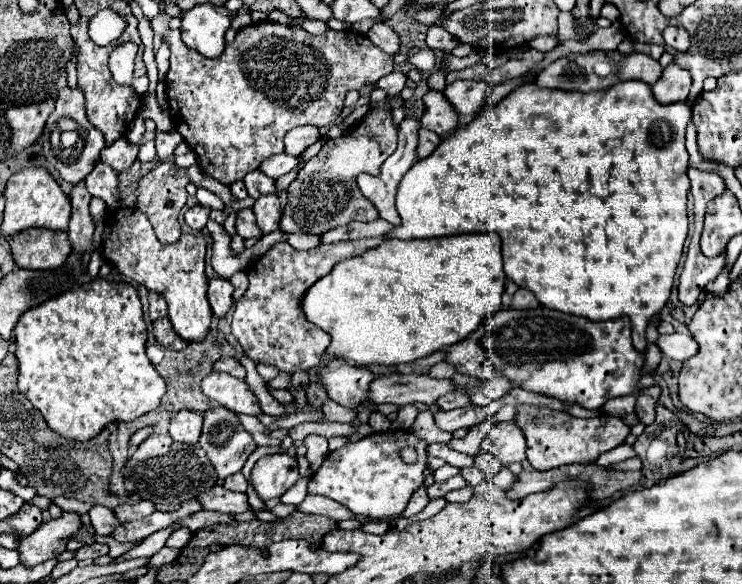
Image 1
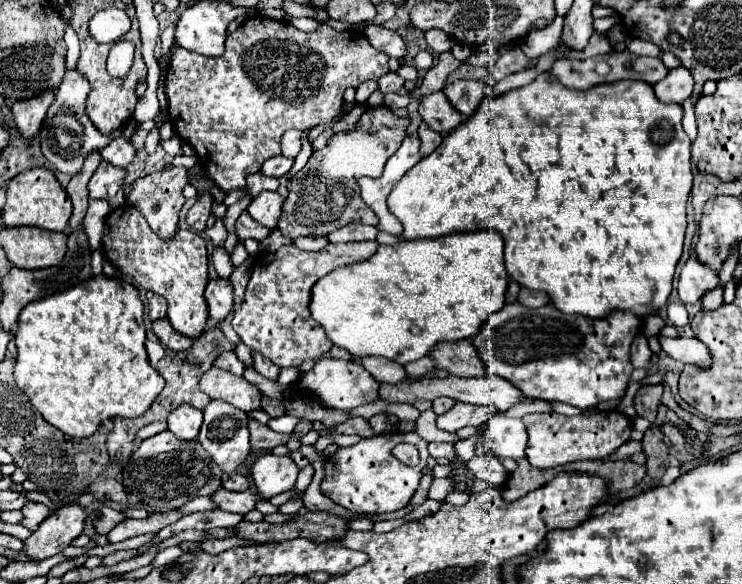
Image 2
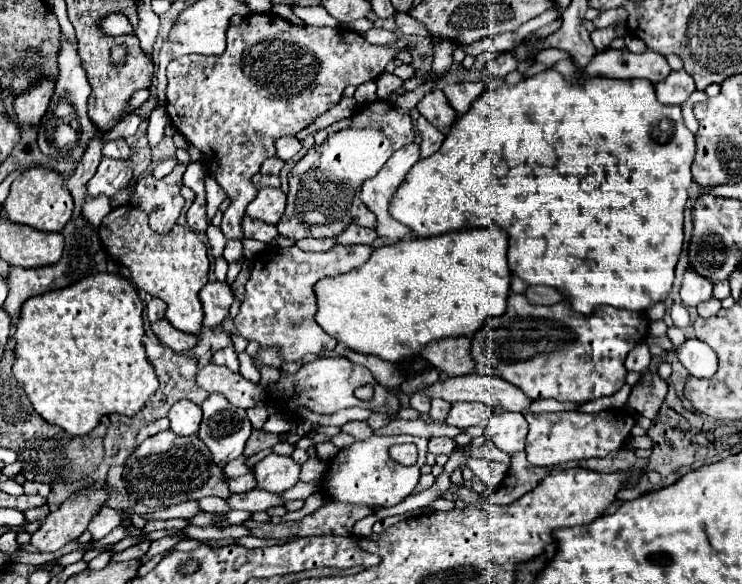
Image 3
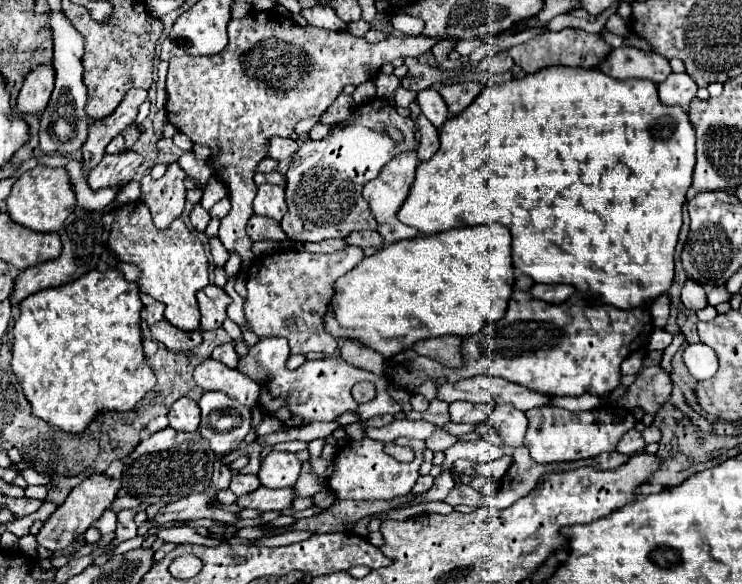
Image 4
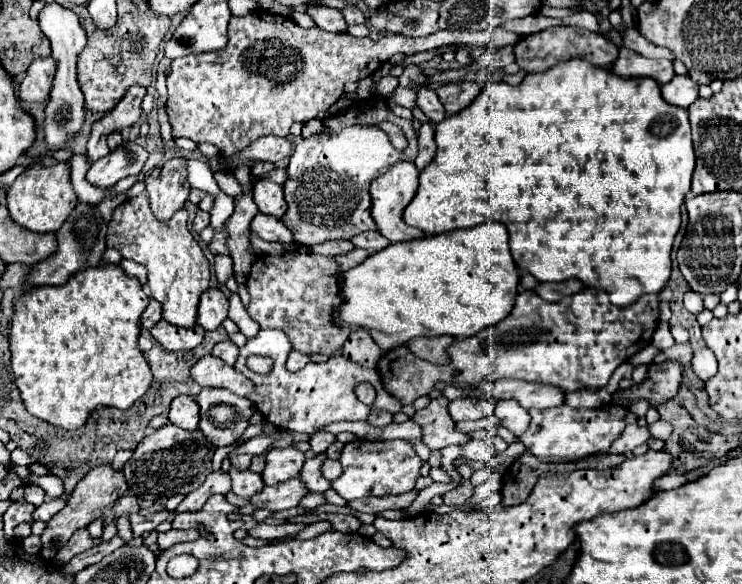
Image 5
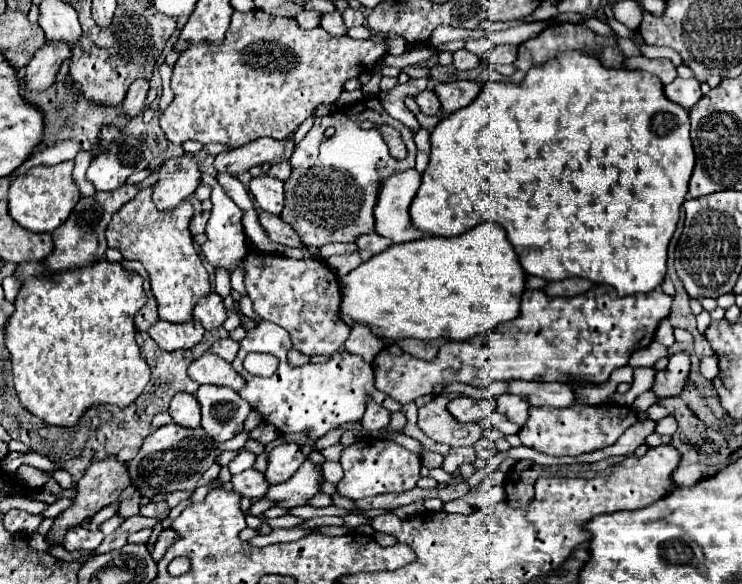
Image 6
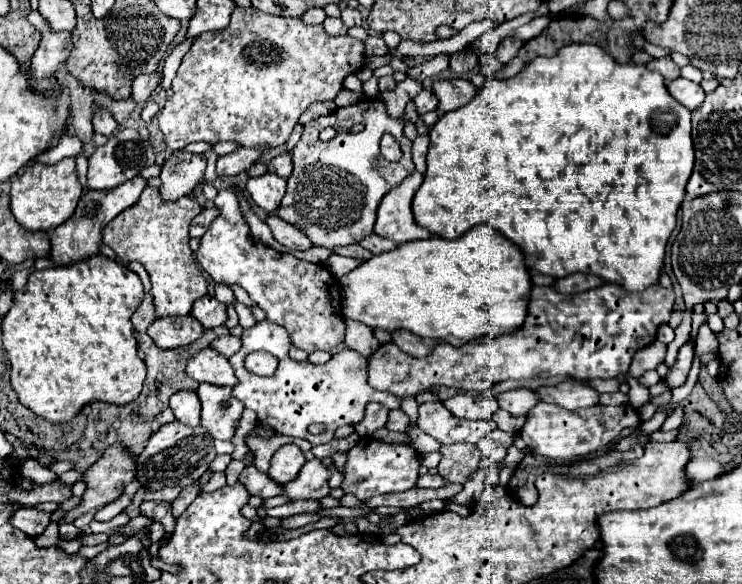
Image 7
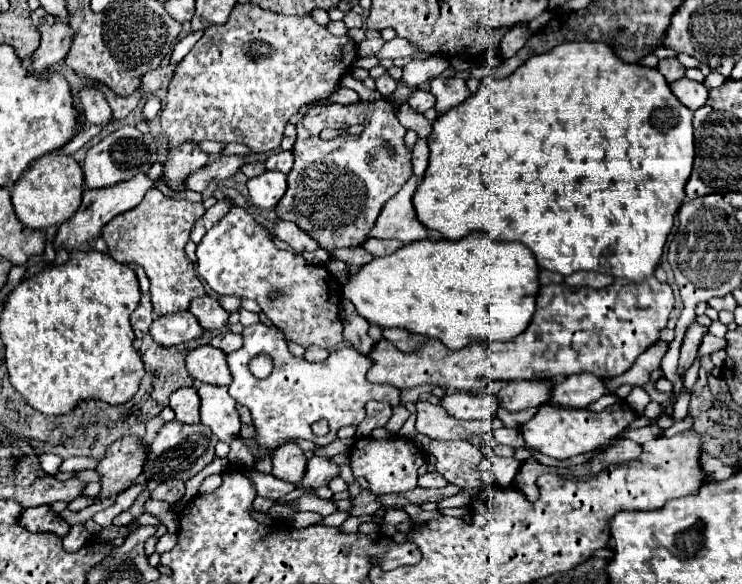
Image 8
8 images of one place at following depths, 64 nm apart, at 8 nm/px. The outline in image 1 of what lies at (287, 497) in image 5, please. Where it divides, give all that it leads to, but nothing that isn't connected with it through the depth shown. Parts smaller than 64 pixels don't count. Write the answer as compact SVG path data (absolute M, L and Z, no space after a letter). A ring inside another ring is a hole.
M214 486L214 488L206 490L206 494L198 496L198 500L202 502L202 506L206 510L218 510L218 512L226 512L226 514L242 514L250 508L246 494L230 492L222 486Z

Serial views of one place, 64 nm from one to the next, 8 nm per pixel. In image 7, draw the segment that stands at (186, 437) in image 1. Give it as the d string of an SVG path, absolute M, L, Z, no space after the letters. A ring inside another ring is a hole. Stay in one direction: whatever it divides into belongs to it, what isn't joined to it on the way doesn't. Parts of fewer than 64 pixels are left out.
M182 390L170 396L170 408L178 422L186 426L198 426L200 424L200 400L196 392Z

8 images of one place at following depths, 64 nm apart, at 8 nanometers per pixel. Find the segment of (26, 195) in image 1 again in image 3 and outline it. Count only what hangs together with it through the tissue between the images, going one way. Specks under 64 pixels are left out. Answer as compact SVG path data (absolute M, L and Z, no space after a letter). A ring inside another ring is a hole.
M34 166L20 174L10 188L10 194L4 202L4 216L12 222L26 224L30 228L42 230L42 232L60 232L62 226L70 220L74 210L72 194L66 188L66 180L56 170L50 170L46 166Z

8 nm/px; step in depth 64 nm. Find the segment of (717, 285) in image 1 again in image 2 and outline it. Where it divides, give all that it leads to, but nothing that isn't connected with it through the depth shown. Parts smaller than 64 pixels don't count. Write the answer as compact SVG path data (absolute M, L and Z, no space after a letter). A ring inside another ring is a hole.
M716 286L714 292L706 294L706 298L702 298L702 310L716 310L716 308L720 308L722 294L724 294L724 290L720 286Z

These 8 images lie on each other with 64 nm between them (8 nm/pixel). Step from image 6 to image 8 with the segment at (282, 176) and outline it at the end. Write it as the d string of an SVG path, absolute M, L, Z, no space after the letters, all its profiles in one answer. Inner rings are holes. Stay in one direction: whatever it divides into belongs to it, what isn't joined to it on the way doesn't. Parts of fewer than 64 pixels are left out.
M278 152L278 162L276 162L276 170L288 174L292 170L292 164L294 164L294 156L292 152Z

